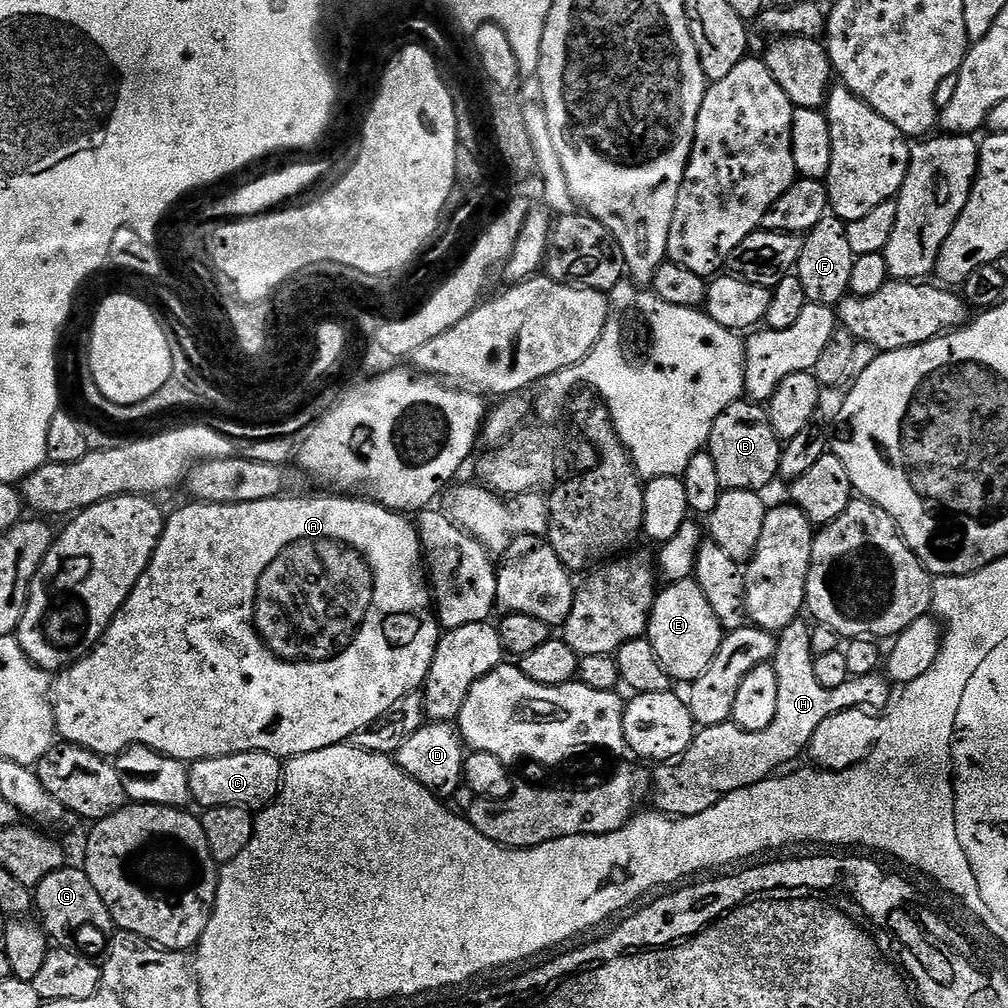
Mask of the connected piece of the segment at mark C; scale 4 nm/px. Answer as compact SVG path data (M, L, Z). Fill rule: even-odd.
M243 752L222 758L197 760L188 769L192 800L207 810L218 806L234 806L259 810L271 804L280 792L280 782L284 778L281 757L265 752Z

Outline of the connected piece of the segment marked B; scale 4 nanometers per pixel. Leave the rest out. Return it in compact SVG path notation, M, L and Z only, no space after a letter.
M747 398L736 400L714 422L710 430L707 452L714 458L721 489L750 490L763 493L764 487L780 474L780 449L782 441L777 436L768 417L767 407Z

